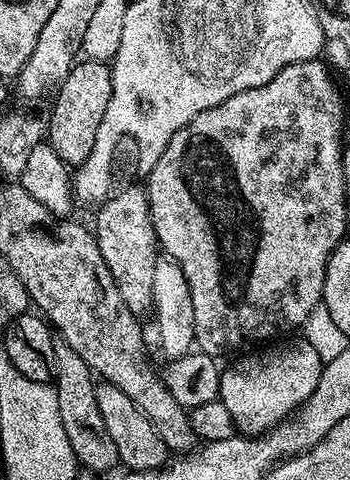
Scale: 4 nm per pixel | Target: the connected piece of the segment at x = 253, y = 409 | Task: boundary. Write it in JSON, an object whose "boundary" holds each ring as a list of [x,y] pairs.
{"boundary":[[[304,337],[282,346],[269,346],[254,354],[245,354],[238,362],[221,371],[219,400],[231,412],[234,427],[242,435],[260,436],[285,421],[306,402],[319,384],[322,360]]]}

